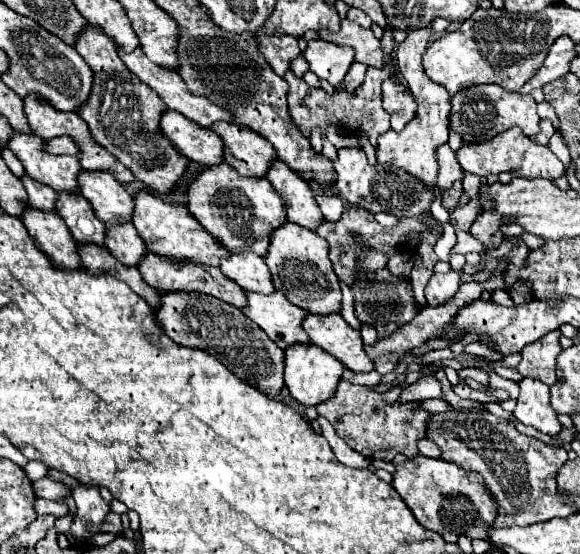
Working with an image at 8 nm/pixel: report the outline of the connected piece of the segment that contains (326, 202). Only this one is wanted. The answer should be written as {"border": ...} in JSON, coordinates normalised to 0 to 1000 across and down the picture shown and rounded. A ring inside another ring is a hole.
{"border":[[[550,338],[540,341],[540,348],[543,348],[543,356],[547,356],[547,366],[550,366],[560,395],[564,395],[567,403],[584,399],[584,395],[588,395],[588,384],[591,384],[591,366],[588,366],[588,359],[584,359],[584,356],[564,356]]]}

